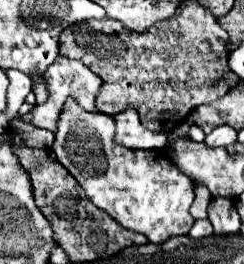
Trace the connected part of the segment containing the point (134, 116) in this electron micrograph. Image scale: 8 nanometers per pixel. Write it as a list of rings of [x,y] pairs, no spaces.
[[[127,108],[125,112],[115,116],[117,120],[117,142],[127,144],[129,148],[143,148],[143,150],[163,150],[167,136],[163,132],[147,130],[135,108]]]

